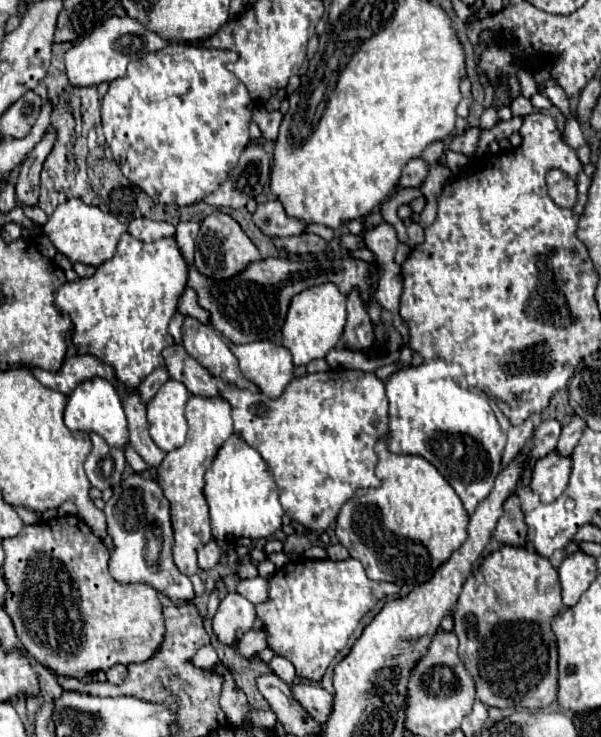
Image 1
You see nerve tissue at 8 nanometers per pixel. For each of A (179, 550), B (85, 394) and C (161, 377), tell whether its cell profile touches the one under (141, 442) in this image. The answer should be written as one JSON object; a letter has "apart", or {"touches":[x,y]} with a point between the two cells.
{"A":{"touches":[162,461]},"B":{"touches":[123,410]},"C":{"touches":[140,398]}}

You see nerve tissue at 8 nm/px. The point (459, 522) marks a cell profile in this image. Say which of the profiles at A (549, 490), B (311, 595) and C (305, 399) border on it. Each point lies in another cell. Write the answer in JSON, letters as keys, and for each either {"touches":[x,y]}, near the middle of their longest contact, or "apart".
{"A":"apart","B":{"touches":[369,576]},"C":{"touches":[367,487]}}

